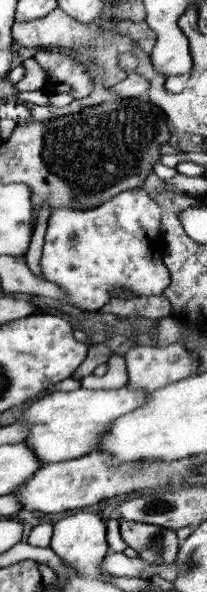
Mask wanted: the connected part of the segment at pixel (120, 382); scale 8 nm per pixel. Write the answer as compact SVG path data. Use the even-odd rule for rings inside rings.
M112 354L108 364L106 364L106 374L102 378L90 374L82 378L84 388L94 388L94 390L106 390L106 388L122 388L128 382L128 372L126 372L126 360L120 354Z

